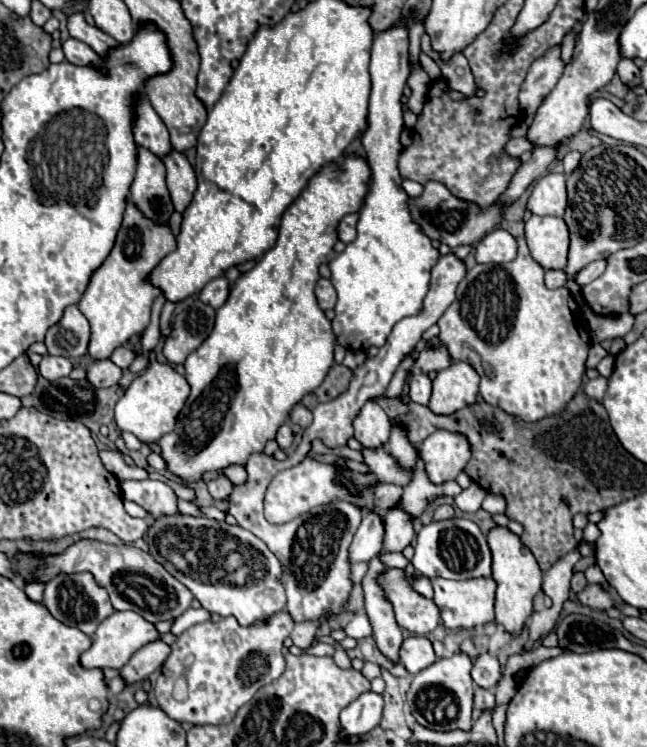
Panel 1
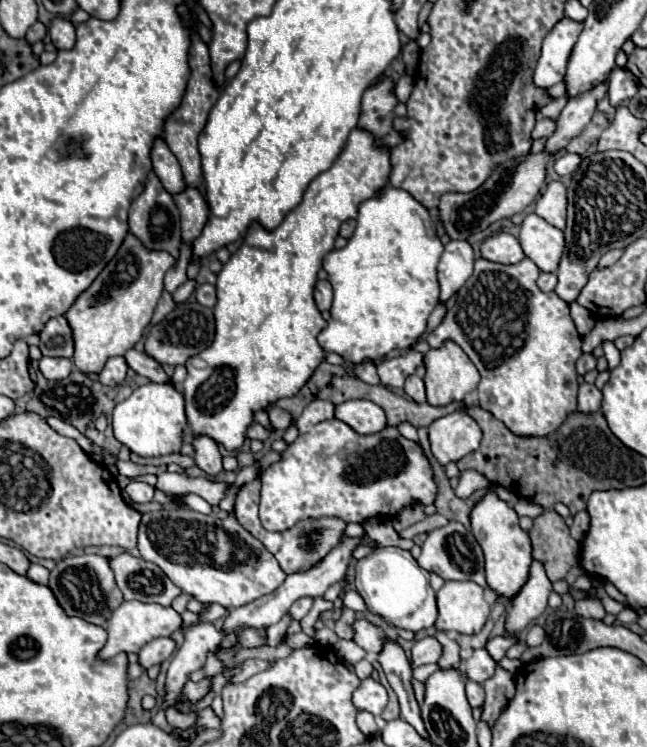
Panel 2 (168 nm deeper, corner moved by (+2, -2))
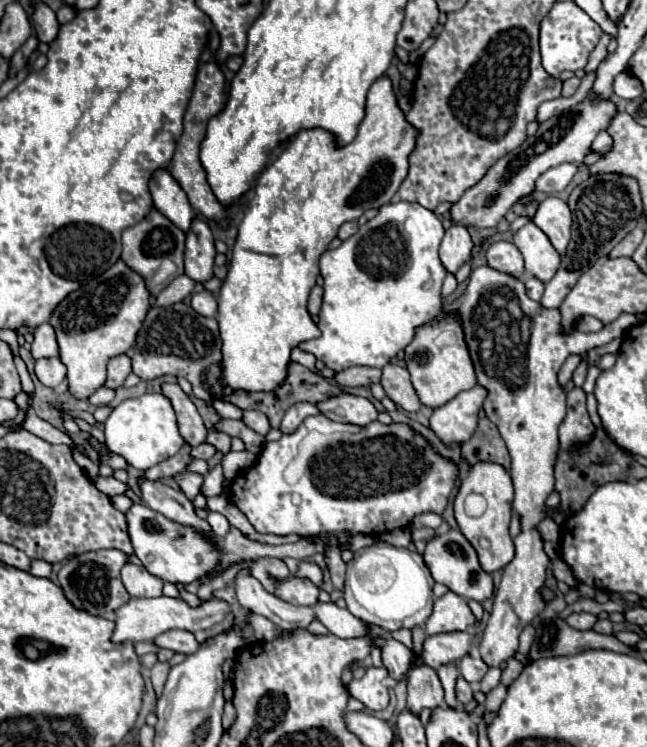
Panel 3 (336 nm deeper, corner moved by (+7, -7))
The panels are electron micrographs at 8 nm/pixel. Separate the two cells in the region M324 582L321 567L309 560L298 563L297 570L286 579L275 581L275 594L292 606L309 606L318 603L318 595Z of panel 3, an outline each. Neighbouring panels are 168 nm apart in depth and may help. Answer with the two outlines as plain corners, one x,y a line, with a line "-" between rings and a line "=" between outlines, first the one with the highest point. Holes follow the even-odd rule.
309,560
300,561
297,570
292,573
292,576
296,576
298,579
307,579
316,584
317,588
320,588
324,582
324,573
321,567
=
286,576
286,579
275,581
275,594
292,606
309,606
318,603
320,588
307,579
298,579
296,576

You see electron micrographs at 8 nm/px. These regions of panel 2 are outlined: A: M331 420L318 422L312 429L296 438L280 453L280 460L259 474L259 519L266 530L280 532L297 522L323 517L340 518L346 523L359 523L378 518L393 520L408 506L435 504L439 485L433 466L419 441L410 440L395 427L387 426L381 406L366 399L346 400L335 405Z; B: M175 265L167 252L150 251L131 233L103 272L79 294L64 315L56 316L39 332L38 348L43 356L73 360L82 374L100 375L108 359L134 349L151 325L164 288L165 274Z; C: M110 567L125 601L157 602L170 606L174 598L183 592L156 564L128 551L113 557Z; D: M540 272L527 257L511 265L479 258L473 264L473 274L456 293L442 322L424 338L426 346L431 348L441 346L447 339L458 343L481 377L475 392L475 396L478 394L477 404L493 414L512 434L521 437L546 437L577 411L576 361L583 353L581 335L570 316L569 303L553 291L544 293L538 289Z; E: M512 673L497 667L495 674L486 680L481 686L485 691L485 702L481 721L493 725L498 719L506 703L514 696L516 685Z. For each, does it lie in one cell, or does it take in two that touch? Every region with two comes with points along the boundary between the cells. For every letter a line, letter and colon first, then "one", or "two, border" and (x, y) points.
A: two, border (335, 417), (363, 434), (374, 433), (382, 429), (386, 424)
B: two, border (64, 315), (73, 339), (71, 359)
C: one
D: one
E: one

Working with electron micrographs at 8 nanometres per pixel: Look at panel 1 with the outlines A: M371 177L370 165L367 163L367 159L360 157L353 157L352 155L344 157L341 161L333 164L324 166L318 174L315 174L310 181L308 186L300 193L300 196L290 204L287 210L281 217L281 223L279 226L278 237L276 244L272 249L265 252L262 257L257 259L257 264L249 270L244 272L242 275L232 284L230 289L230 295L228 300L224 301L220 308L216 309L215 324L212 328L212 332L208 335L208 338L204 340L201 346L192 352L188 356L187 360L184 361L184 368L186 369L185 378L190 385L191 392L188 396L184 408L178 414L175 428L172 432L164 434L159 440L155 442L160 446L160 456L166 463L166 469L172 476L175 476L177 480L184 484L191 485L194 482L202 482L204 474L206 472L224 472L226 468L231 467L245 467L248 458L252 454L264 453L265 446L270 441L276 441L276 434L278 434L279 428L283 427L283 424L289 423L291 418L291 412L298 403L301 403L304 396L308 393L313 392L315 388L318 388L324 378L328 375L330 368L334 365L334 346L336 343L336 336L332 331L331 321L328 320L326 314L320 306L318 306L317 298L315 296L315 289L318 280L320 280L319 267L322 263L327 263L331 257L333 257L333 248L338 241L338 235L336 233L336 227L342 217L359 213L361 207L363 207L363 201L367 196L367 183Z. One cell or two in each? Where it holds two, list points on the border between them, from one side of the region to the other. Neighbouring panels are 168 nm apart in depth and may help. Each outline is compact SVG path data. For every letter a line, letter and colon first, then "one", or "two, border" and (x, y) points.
A: one

